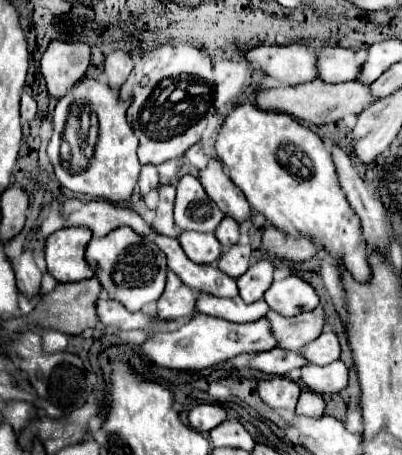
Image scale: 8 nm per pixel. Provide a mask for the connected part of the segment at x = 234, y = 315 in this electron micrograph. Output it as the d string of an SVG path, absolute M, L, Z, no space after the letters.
M201 294L197 300L197 310L207 316L215 318L225 318L227 322L237 322L237 324L247 324L261 320L269 306L265 300L257 300L253 304L245 304L239 296L235 298L215 298L211 294Z

